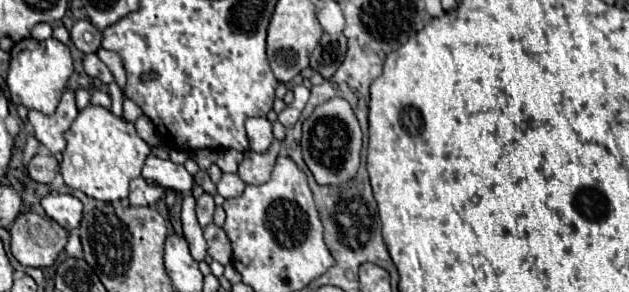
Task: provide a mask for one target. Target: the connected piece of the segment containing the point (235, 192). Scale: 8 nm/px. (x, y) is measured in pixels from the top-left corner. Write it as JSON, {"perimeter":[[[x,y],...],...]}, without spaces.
{"perimeter":[[[223,174],[221,182],[217,184],[217,192],[223,198],[237,198],[245,190],[245,182],[237,174]]]}

